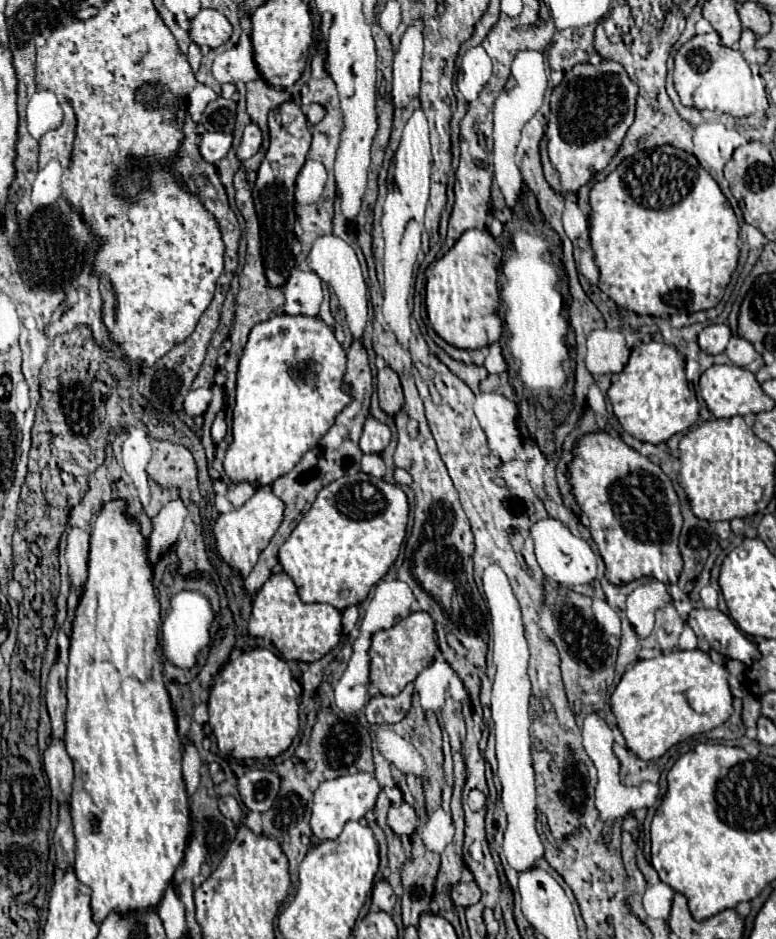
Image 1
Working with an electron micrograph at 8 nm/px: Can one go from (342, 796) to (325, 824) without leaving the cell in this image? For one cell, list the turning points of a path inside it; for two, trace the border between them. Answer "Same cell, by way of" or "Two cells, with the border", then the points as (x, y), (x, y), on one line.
Same cell, by way of (331, 810)

